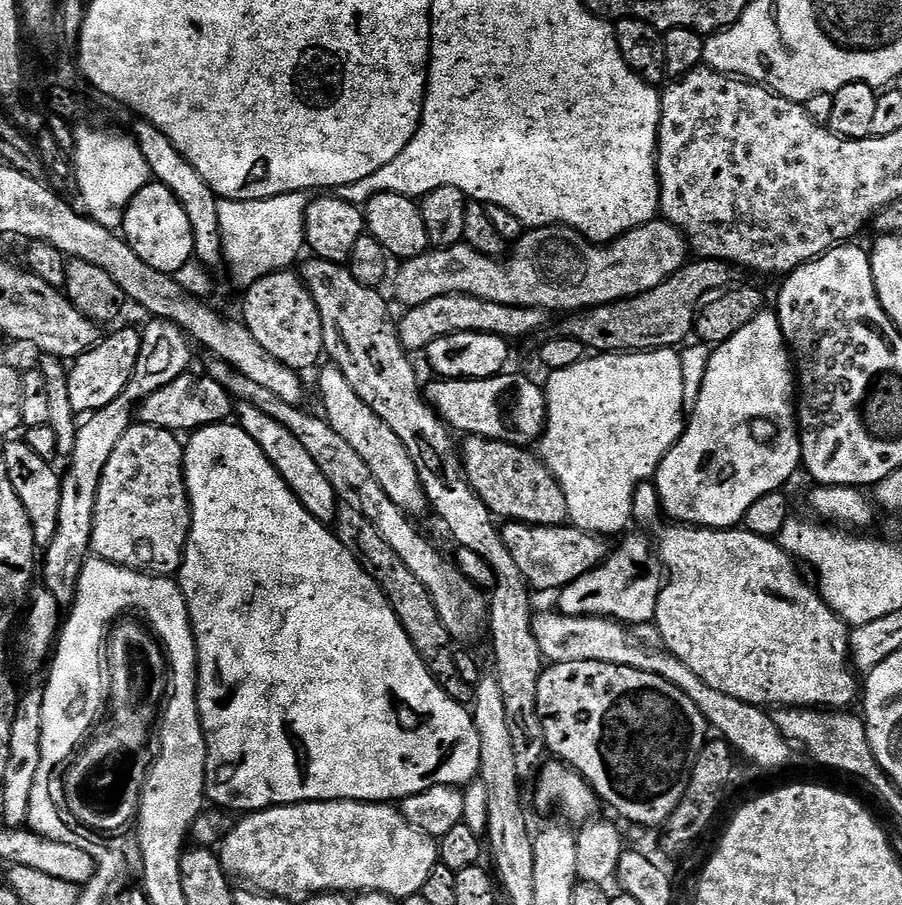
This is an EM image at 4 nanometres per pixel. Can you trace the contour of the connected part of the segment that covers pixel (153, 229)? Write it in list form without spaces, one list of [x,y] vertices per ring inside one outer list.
[[[149,182],[128,203],[124,210],[122,235],[128,245],[146,262],[146,266],[154,266],[154,270],[178,274],[182,266],[186,266],[194,256],[194,234],[190,230],[190,218],[186,218],[186,210],[166,190],[166,186]]]

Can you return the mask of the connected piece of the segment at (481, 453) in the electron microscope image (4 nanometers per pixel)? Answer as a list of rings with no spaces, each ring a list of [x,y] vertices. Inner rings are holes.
[[[468,436],[465,441],[462,444],[464,473],[493,517],[539,528],[559,528],[569,523],[566,494],[535,451],[519,444],[489,440],[487,436]]]

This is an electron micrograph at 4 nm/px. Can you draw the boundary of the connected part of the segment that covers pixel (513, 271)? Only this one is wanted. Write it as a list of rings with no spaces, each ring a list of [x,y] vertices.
[[[663,218],[630,230],[625,236],[605,245],[592,243],[581,232],[575,232],[572,228],[533,228],[525,231],[515,241],[513,248],[516,249],[513,252],[511,249],[505,260],[482,254],[463,242],[449,248],[432,248],[418,258],[403,261],[397,267],[400,268],[397,272],[395,269],[396,296],[404,303],[405,309],[422,306],[422,302],[430,302],[430,298],[442,298],[446,294],[466,294],[506,306],[543,308],[549,314],[572,314],[577,310],[597,308],[600,304],[613,304],[616,300],[629,300],[631,296],[637,296],[646,290],[654,290],[662,282],[666,282],[666,278],[683,268],[690,256],[688,241],[684,235]]]

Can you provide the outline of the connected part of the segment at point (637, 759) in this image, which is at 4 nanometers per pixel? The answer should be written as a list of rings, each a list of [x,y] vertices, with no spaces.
[[[562,662],[548,664],[544,673],[538,678],[537,716],[541,719],[545,735],[545,746],[549,753],[556,756],[557,761],[572,768],[596,792],[601,801],[604,800],[620,816],[625,816],[632,824],[641,824],[644,828],[656,828],[668,823],[670,814],[682,802],[686,790],[690,786],[690,778],[694,774],[694,766],[698,762],[698,754],[702,754],[704,745],[710,739],[710,729],[702,710],[690,702],[690,698],[678,686],[666,682],[666,678],[658,678],[658,674],[646,674],[630,666],[614,666],[606,662]]]

